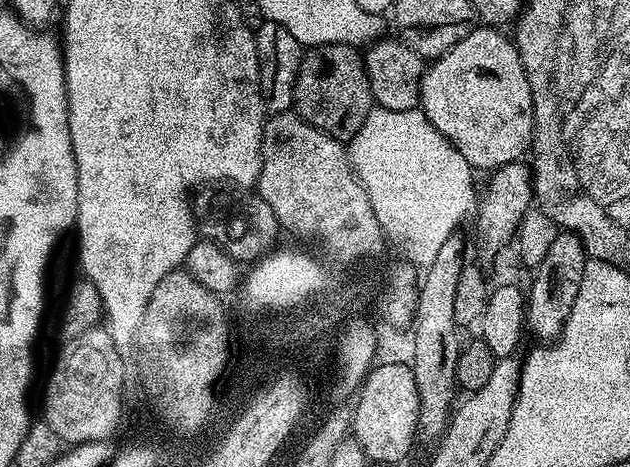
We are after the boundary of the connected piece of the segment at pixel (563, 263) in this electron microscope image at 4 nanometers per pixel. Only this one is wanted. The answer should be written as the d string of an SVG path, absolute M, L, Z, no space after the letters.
M560 231L553 236L546 255L535 266L536 278L532 281L532 290L529 288L526 293L526 325L530 333L541 337L541 342L551 343L559 338L574 307L574 299L578 299L578 287L582 287L582 271L589 259L579 235L571 231Z

